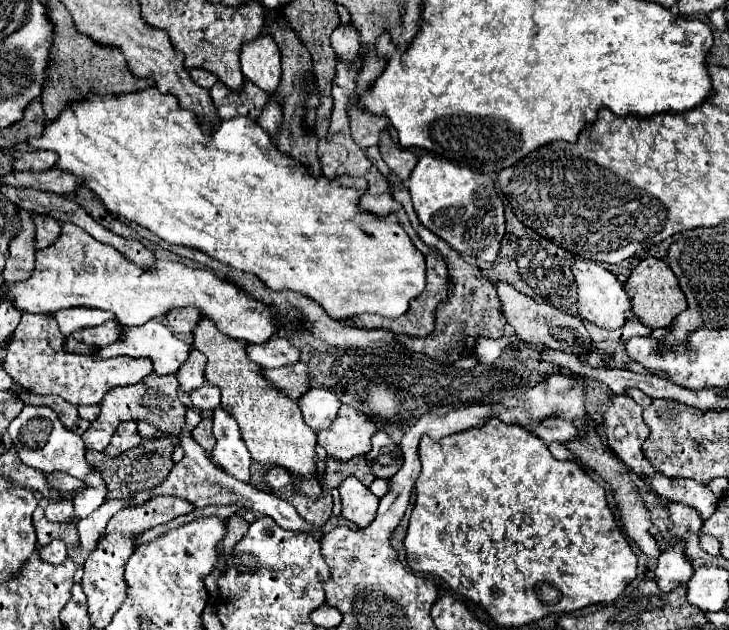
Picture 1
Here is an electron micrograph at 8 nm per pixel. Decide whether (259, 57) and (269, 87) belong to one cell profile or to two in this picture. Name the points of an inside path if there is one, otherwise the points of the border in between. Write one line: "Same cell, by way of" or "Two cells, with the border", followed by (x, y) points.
Same cell, by way of (265, 71)

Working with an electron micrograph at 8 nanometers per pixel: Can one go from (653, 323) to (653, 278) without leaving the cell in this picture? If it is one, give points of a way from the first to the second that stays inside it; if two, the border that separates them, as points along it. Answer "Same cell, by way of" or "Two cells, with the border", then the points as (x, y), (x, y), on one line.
Same cell, by way of (642, 299), (647, 293)

